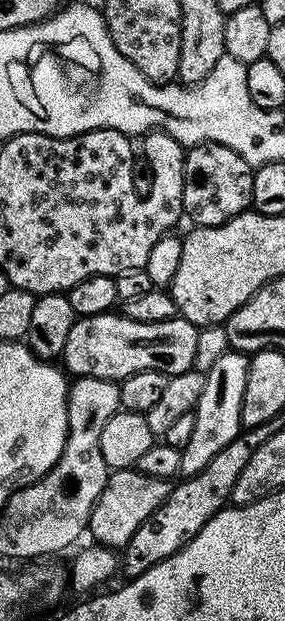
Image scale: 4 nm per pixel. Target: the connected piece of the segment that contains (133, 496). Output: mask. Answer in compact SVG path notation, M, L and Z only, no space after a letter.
M135 468L111 471L108 483L102 488L102 496L98 496L90 512L87 533L92 534L91 541L109 548L123 548L130 540L130 536L138 532L140 525L150 520L150 516L154 516L158 508L162 508L172 488L173 483L169 479L150 476Z

